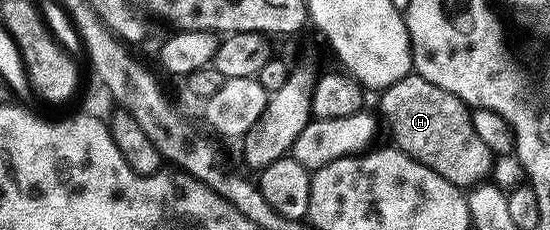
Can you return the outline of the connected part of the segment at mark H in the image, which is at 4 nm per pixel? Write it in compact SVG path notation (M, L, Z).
M407 76L381 91L381 121L390 129L393 145L412 160L432 168L444 180L459 188L473 188L483 181L490 166L495 165L495 155L478 136L470 123L471 111L452 92L428 84L428 80Z

